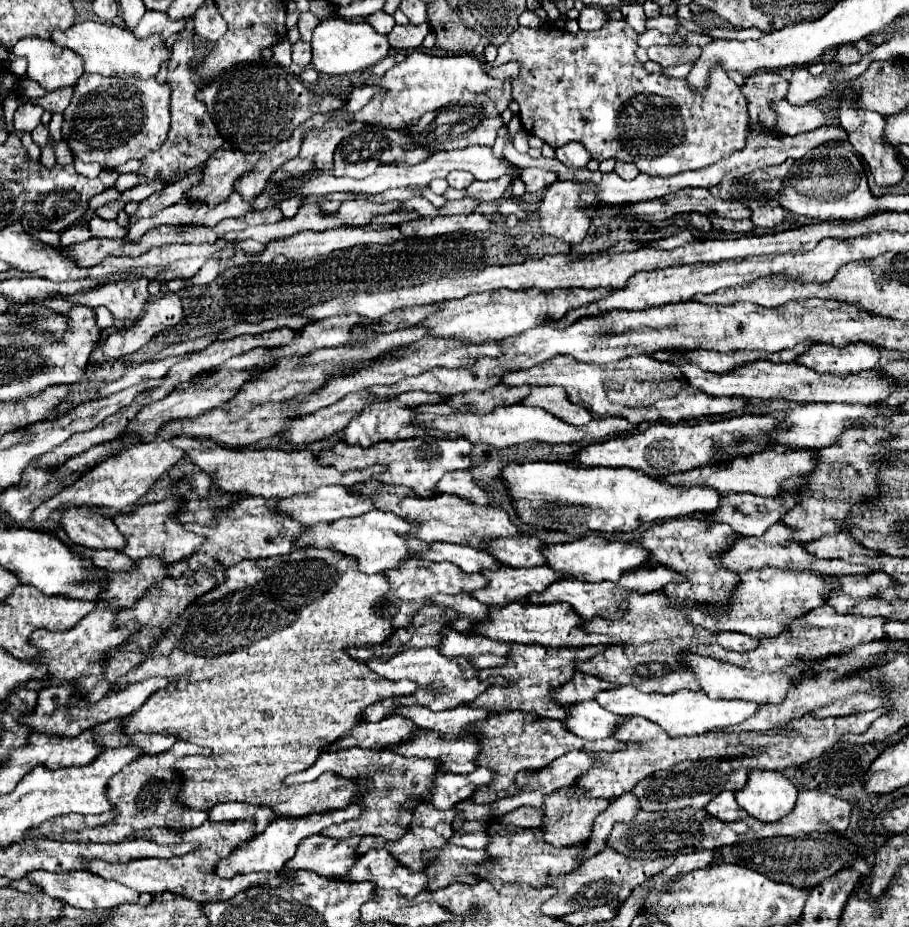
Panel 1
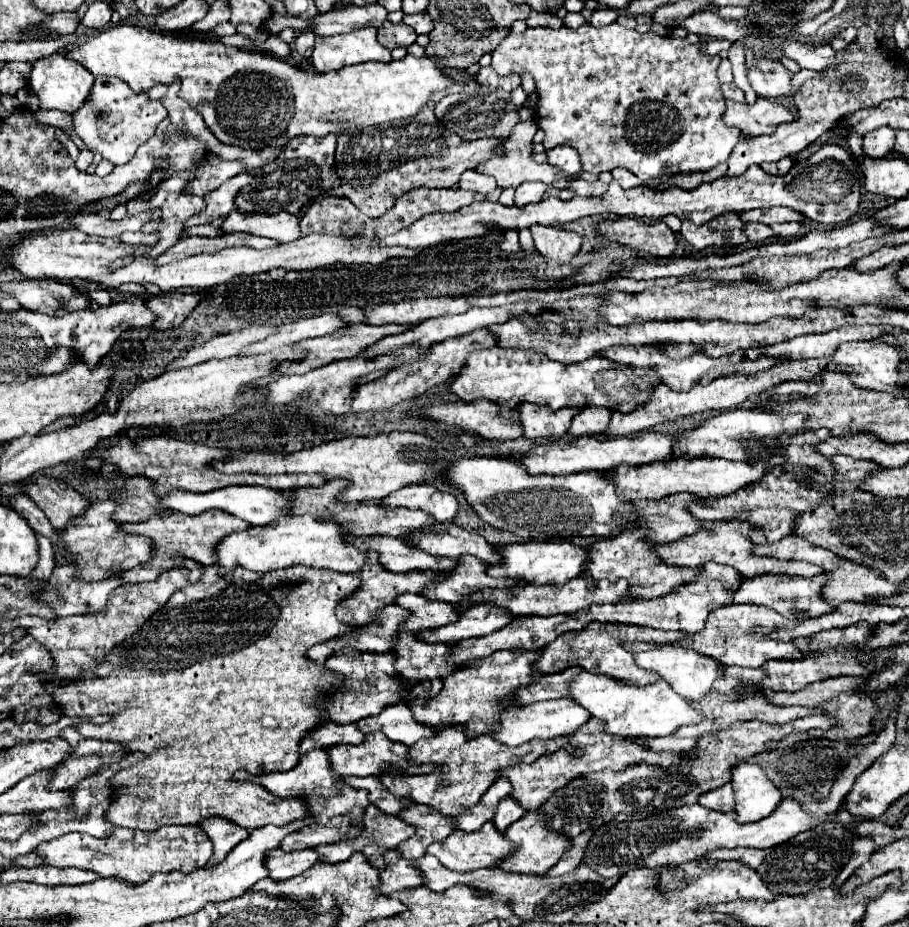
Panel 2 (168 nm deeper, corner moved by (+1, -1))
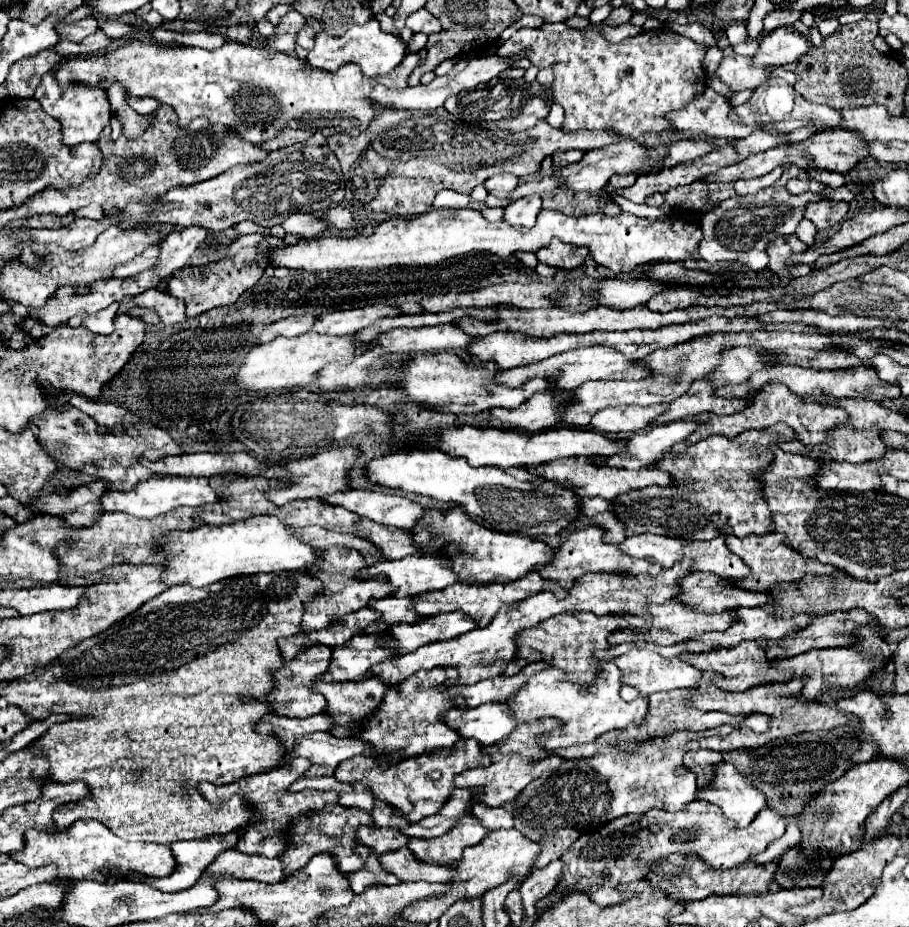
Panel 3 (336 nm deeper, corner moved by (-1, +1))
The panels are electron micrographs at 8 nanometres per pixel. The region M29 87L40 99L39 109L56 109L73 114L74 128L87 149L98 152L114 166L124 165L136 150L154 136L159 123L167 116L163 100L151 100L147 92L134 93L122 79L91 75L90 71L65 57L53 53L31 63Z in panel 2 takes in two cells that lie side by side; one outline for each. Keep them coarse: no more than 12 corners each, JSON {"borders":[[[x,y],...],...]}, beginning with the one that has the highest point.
{"borders":[[[53,53],[31,63],[40,110],[73,114],[95,75]],[[95,77],[73,113],[87,149],[124,165],[167,116],[163,100]]]}

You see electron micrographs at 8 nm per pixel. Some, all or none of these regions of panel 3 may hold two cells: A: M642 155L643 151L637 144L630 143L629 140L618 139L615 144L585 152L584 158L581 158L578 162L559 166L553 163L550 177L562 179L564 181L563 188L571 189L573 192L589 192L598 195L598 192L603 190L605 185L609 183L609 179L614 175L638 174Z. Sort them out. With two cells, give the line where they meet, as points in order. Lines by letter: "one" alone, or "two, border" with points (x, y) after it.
A: one

